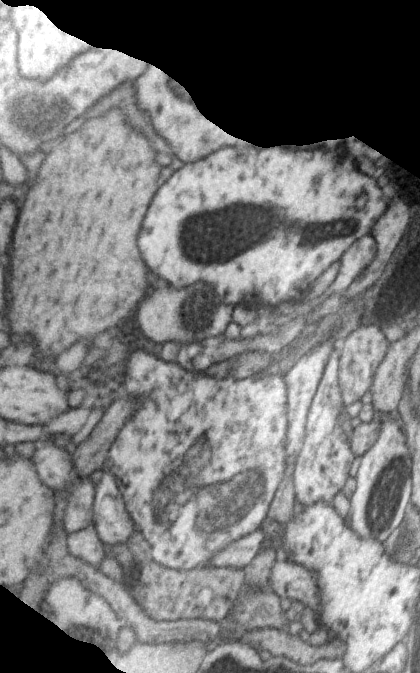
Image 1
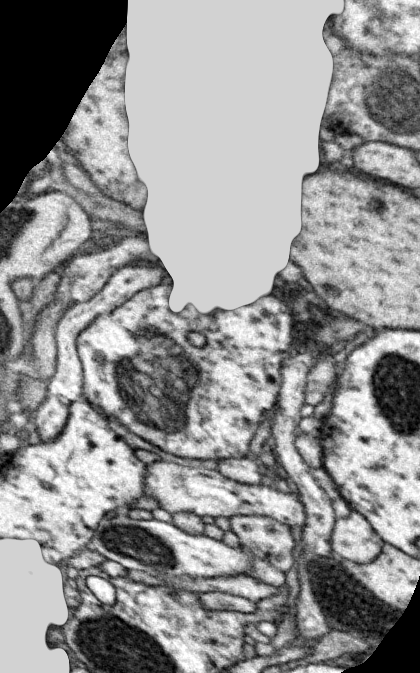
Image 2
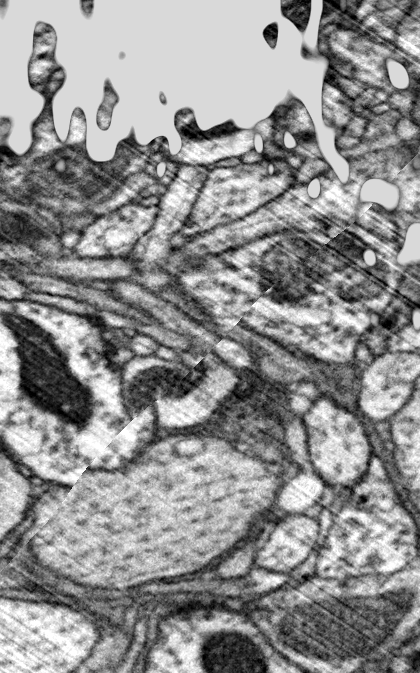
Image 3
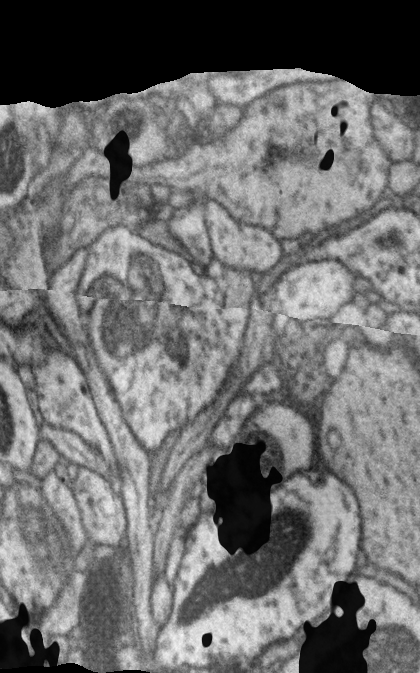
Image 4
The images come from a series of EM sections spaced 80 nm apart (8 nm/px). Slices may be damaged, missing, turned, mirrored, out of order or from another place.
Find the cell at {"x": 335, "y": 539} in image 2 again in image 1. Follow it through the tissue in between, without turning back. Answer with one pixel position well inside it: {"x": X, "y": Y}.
{"x": 355, "y": 258}

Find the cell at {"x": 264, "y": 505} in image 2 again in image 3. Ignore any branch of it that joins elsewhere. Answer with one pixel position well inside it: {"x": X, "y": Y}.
{"x": 230, "y": 193}

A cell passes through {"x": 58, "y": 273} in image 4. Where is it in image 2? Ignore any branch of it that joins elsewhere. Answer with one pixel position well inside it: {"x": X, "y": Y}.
{"x": 26, "y": 511}

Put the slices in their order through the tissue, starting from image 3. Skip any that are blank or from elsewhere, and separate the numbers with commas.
3, 4, 1, 2

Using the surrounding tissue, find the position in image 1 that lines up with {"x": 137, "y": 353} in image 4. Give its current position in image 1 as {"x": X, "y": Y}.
{"x": 234, "y": 468}

